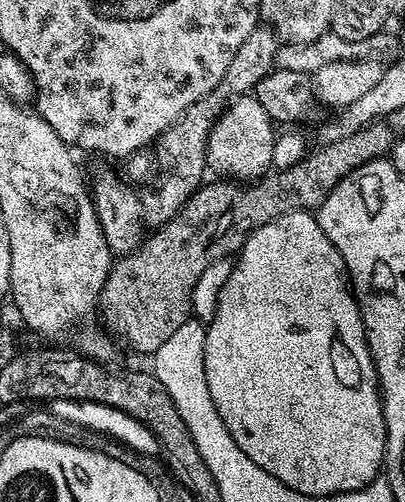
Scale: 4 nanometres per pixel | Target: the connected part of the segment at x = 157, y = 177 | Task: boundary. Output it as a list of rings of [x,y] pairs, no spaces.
[[[260,24],[240,44],[236,56],[232,56],[232,64],[228,64],[228,72],[224,80],[211,94],[206,94],[197,102],[192,104],[182,114],[178,121],[159,135],[152,146],[152,177],[149,179],[150,191],[141,195],[142,209],[147,223],[154,222],[155,227],[164,225],[172,220],[182,210],[182,205],[197,192],[199,186],[203,185],[208,174],[206,164],[206,141],[215,120],[222,115],[228,103],[244,94],[251,93],[254,86],[265,76],[275,69],[274,61],[276,52],[280,45],[280,39],[269,26]]]

